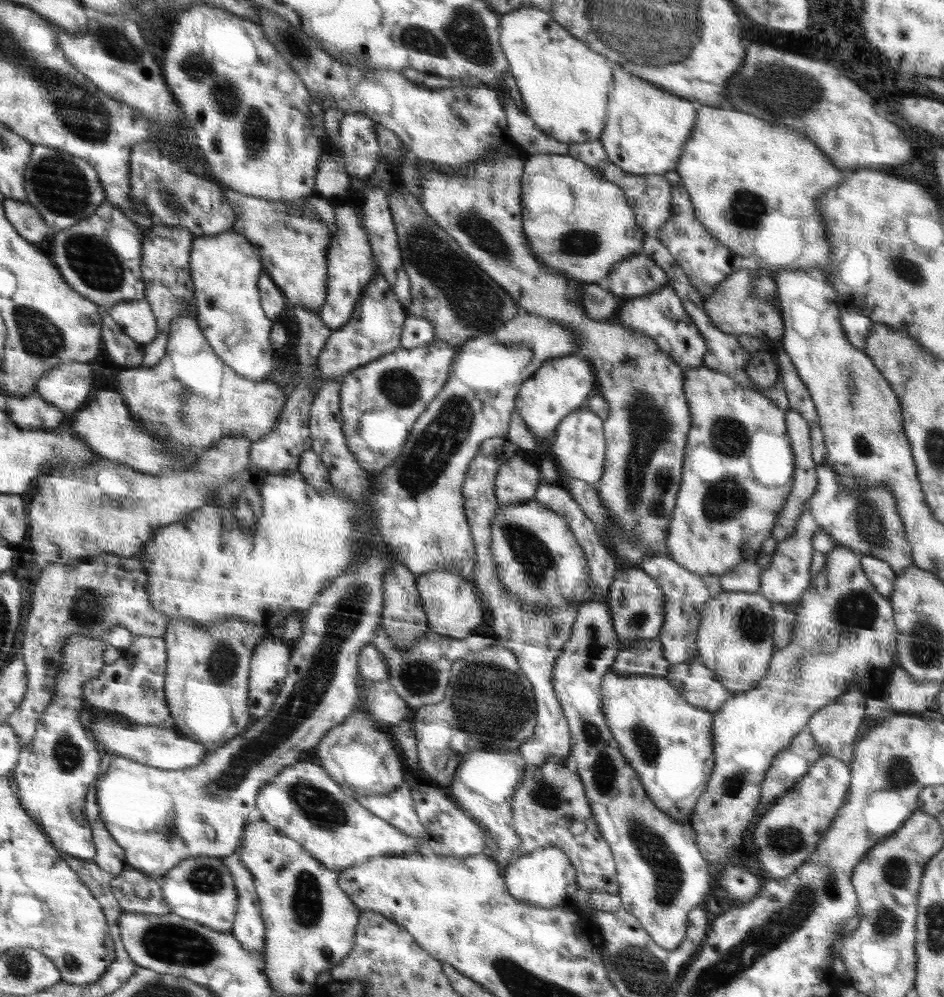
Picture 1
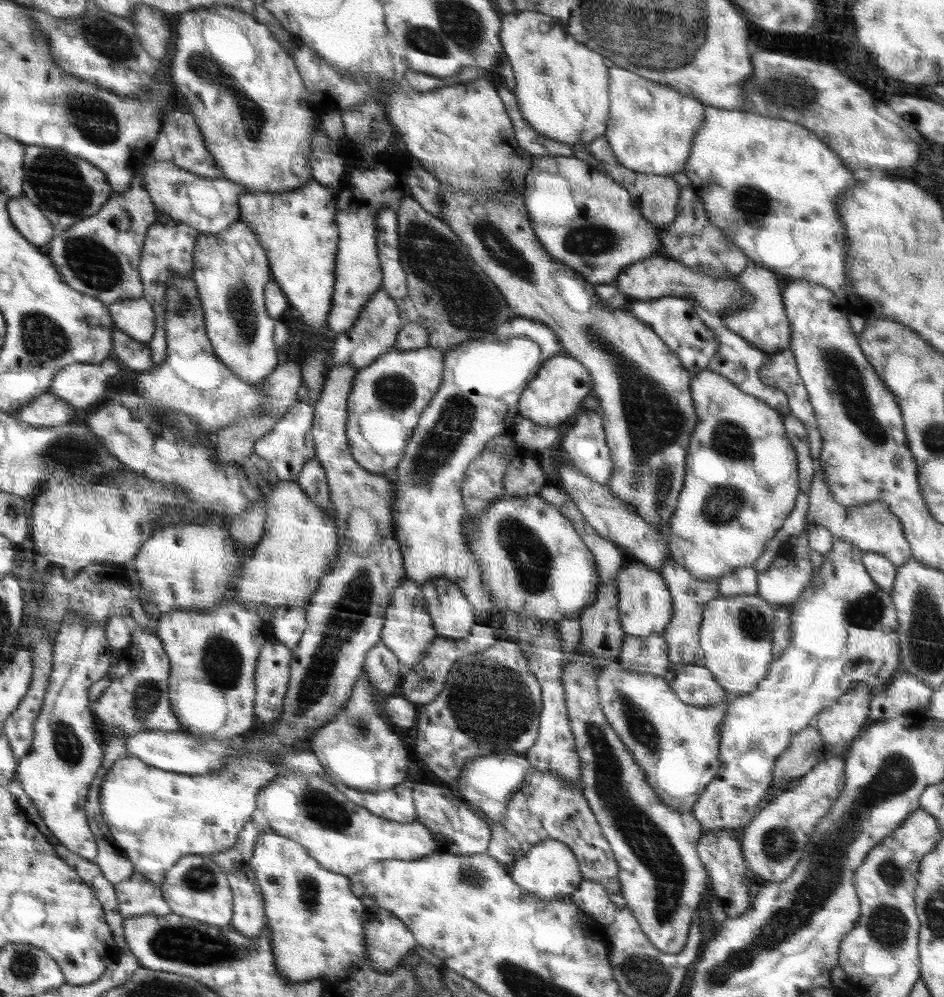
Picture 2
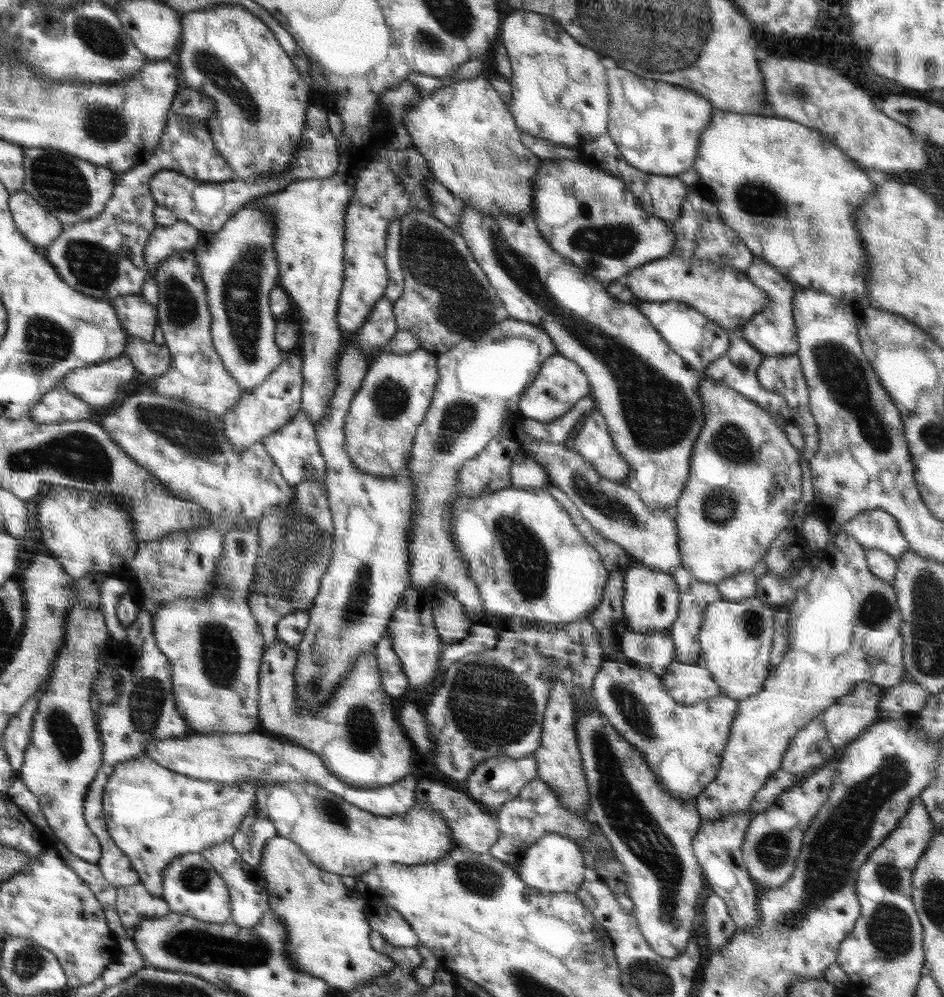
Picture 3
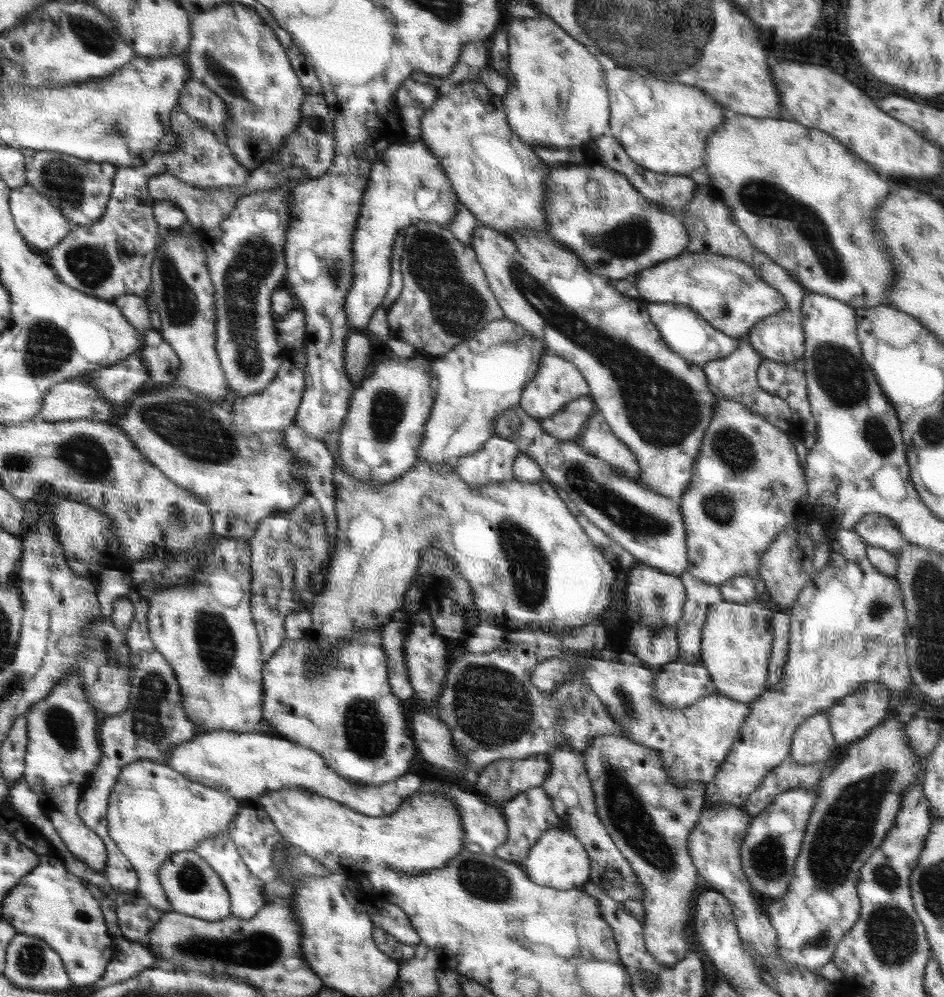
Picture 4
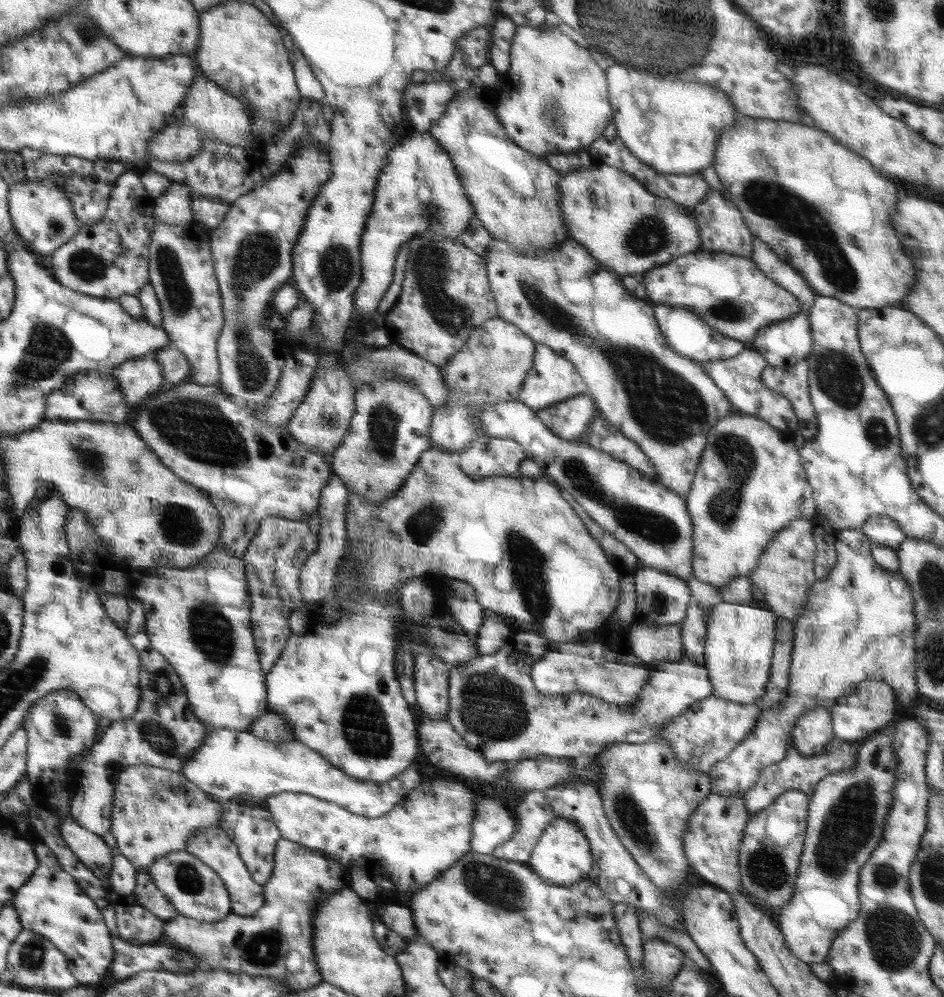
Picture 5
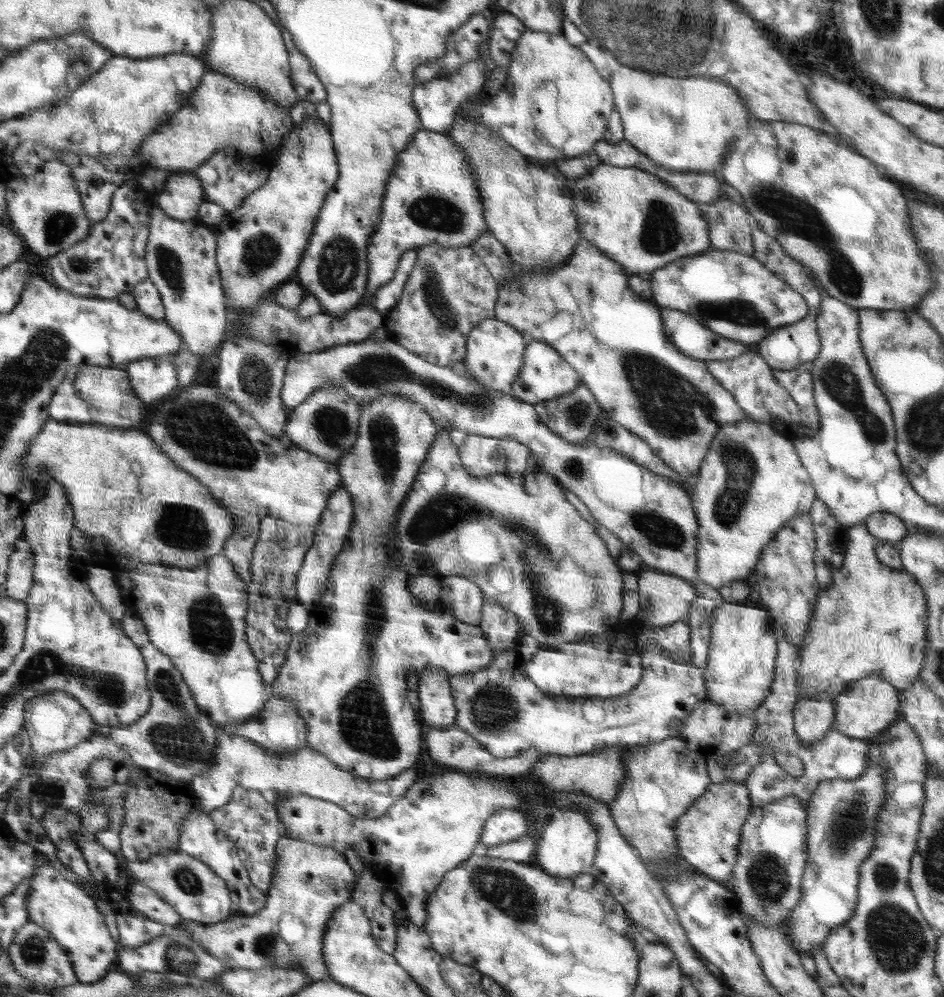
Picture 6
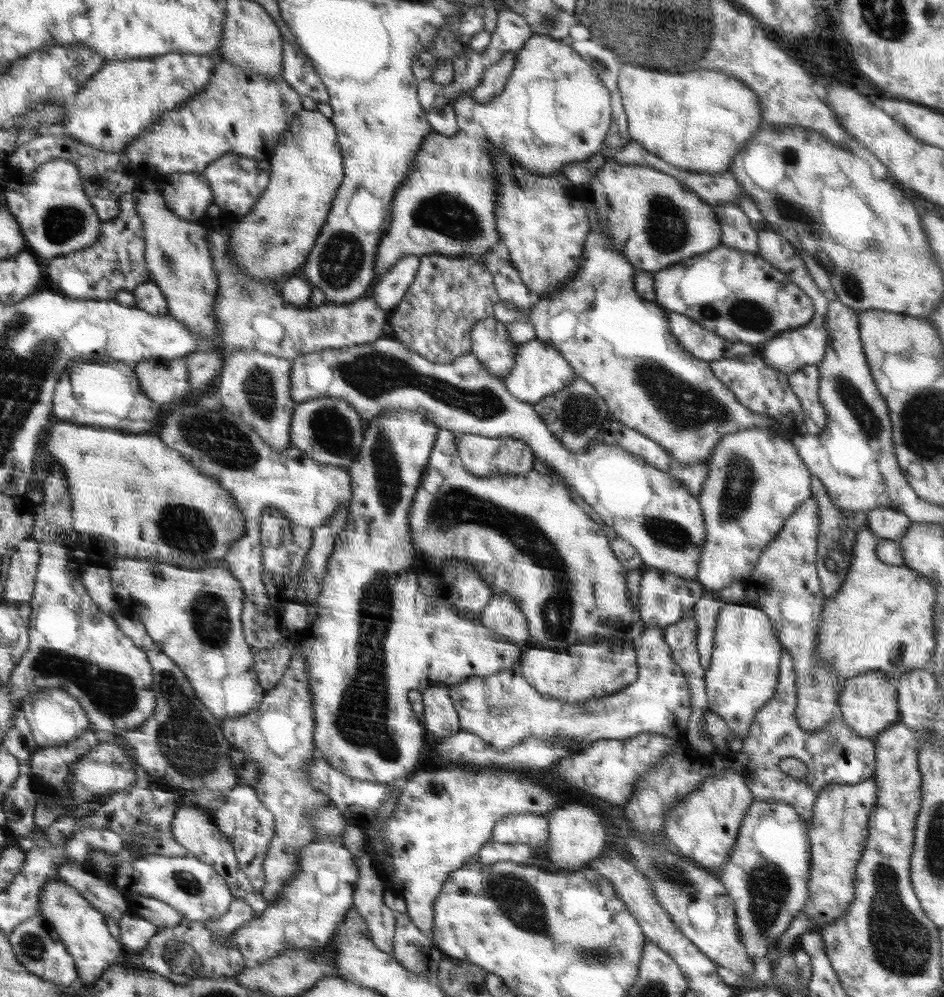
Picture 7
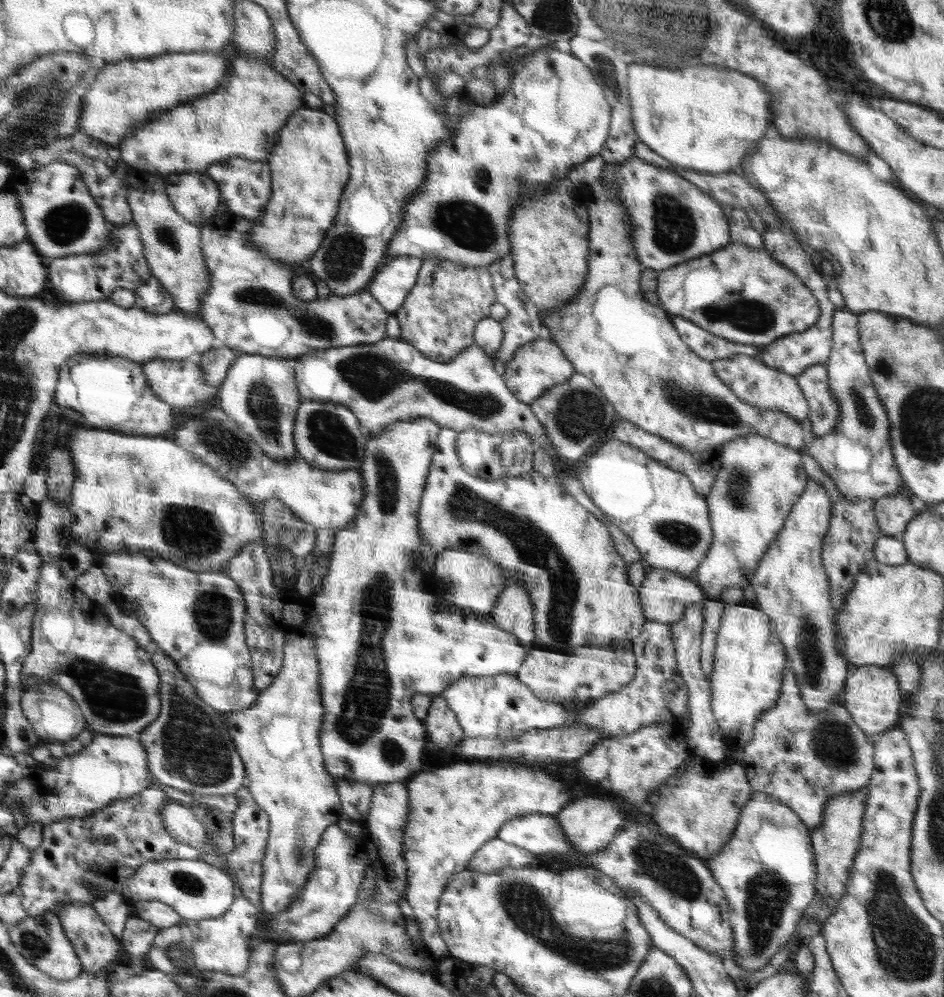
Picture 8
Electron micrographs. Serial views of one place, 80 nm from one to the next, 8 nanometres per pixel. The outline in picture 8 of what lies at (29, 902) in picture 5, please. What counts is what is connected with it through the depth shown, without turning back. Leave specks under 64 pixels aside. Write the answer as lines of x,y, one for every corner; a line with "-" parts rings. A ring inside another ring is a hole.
74,902
60,905
52,909
55,914
62,917
62,925
66,935
74,943
75,952
82,961
84,972
98,972
104,966
111,965
121,955
122,945
112,931
104,924
100,915
91,904
85,902

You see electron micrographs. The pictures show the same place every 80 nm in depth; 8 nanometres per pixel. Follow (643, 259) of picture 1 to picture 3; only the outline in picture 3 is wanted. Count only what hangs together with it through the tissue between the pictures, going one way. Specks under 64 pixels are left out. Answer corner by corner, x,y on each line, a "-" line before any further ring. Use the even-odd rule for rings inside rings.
673,255
654,260
636,268
630,275
625,276
625,287
632,291
638,300
650,302
684,302
707,316
726,332
738,331
739,326
750,320
757,312
768,306
768,295
749,281
747,272
738,269
724,268
722,278
712,280
706,278
704,270
714,270
714,266
706,266
699,258
684,259

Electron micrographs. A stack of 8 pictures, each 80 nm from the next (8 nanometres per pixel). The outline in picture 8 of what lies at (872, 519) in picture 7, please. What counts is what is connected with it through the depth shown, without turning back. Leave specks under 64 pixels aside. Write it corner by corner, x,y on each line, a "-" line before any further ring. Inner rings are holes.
897,492
879,498
873,511
882,535
901,536
907,524
915,517
918,504
912,501
912,492

